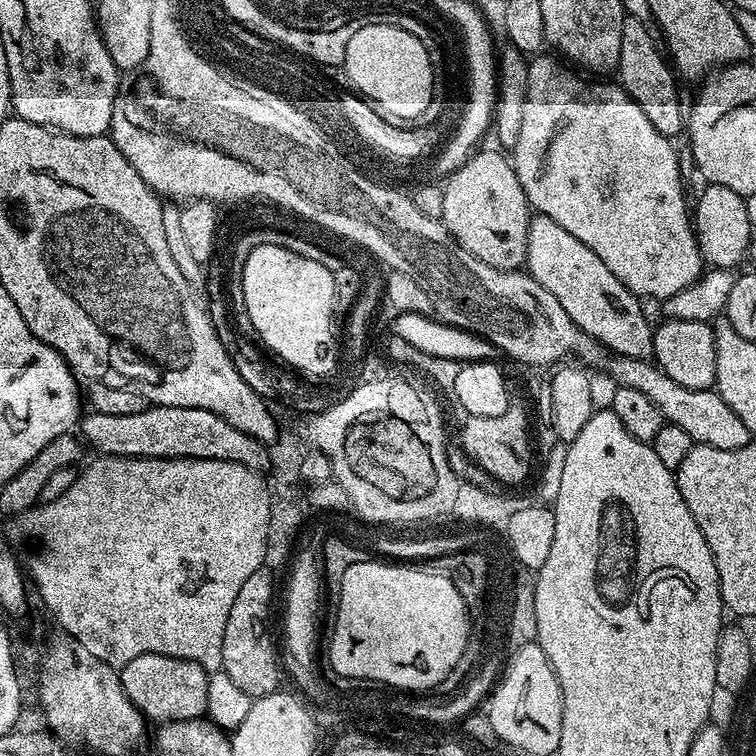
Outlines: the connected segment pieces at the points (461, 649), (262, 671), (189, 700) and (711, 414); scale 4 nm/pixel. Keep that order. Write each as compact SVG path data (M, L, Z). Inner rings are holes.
M376 558L368 561L358 562L350 566L343 575L342 581L342 598L338 602L338 622L334 626L334 642L328 644L326 653L327 658L336 660L336 668L345 674L356 674L360 678L362 675L373 675L380 680L392 680L396 682L406 682L410 684L413 690L419 688L428 688L424 690L435 689L437 685L448 676L453 675L452 667L459 665L464 658L465 653L469 650L470 637L468 638L468 612L469 605L464 603L462 594L456 589L456 584L448 576L439 570L427 572L424 568L407 568L409 566L404 562L386 562L388 564L379 564Z
M262 567L246 578L234 597L234 606L230 606L230 618L226 618L226 634L222 638L222 671L230 674L233 682L253 698L268 696L281 687L280 652L268 625L272 595L276 592L276 580L272 576L275 576L273 569Z
M138 654L138 658L126 662L119 673L126 698L134 702L145 721L169 724L171 720L198 720L206 713L206 686L210 673L198 666L198 662L170 658L166 654Z
M613 355L612 365L607 365L606 371L616 379L621 388L634 388L646 394L654 406L663 414L667 423L682 426L686 434L690 434L693 445L705 444L714 450L738 450L753 443L753 436L746 428L746 422L722 402L720 393L707 388L706 390L690 390L686 386L678 386L670 374L666 374L651 359L639 360L629 356Z

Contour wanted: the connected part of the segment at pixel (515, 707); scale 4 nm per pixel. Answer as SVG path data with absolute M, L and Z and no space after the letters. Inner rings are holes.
M539 644L534 648L525 648L517 656L500 695L496 724L501 735L520 744L520 747L528 748L528 751L549 752L554 748L559 752L563 710L563 690L548 655Z

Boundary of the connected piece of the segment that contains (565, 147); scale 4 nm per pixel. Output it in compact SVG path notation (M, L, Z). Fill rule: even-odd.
M540 54L528 66L528 93L526 94L526 110L522 110L522 131L518 134L518 142L511 157L512 166L516 170L516 177L526 194L529 205L539 215L554 218L562 230L570 230L578 242L586 242L606 266L610 266L614 278L622 282L636 296L662 302L694 283L705 271L704 259L700 256L700 247L696 241L696 230L693 217L690 215L690 200L684 197L684 176L680 173L680 160L676 157L676 148L673 141L658 130L654 130L654 122L642 114L642 106L630 98L630 94L619 83L599 84L596 80L583 80L576 72L571 72L567 63L555 60L552 56ZM556 124L564 124L556 132Z

